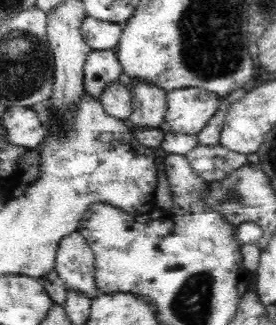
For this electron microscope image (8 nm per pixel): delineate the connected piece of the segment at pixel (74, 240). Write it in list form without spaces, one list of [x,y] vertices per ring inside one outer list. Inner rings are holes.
[[[79,230],[61,239],[54,269],[59,274],[58,283],[66,290],[76,290],[93,299],[100,292],[95,284],[94,253]]]

